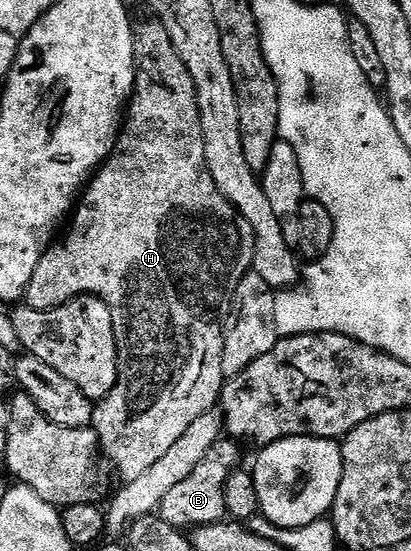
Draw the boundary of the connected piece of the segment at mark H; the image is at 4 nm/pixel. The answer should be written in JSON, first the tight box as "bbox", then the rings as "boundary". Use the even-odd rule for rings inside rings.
{"bbox":[25,17,256,481],"boundary":[[[149,17],[150,19],[137,20],[134,23],[134,93],[130,97],[128,104],[128,114],[125,116],[122,129],[118,133],[118,141],[114,144],[114,151],[106,158],[105,163],[94,172],[92,178],[85,184],[84,190],[81,192],[80,198],[76,203],[76,210],[73,212],[72,220],[74,224],[70,227],[70,232],[66,235],[66,240],[63,243],[55,242],[53,245],[46,248],[46,252],[40,257],[40,265],[36,265],[36,273],[32,273],[32,281],[26,287],[25,298],[32,301],[32,306],[41,311],[47,311],[50,307],[56,307],[59,303],[67,303],[69,299],[75,299],[78,295],[100,295],[103,297],[111,297],[113,299],[114,309],[114,332],[118,338],[118,380],[116,385],[110,392],[106,394],[105,399],[101,400],[100,405],[95,406],[94,422],[92,424],[93,430],[98,433],[98,446],[101,454],[107,455],[112,462],[118,466],[118,471],[123,476],[123,480],[131,481],[136,477],[140,477],[140,473],[144,473],[148,469],[152,469],[152,465],[156,465],[156,461],[160,461],[160,457],[164,457],[164,453],[168,453],[168,449],[172,449],[172,445],[176,445],[176,441],[180,441],[184,437],[184,433],[188,433],[188,427],[192,425],[192,421],[196,421],[196,417],[201,415],[209,415],[219,406],[222,397],[222,385],[224,376],[222,374],[222,336],[224,334],[224,318],[222,314],[227,314],[228,308],[231,306],[234,298],[234,291],[240,285],[240,281],[247,275],[254,266],[254,246],[256,245],[256,237],[252,225],[247,219],[234,208],[225,197],[218,192],[218,187],[212,181],[209,171],[202,169],[206,166],[206,158],[204,157],[204,133],[200,125],[200,109],[196,101],[196,89],[192,81],[192,73],[188,73],[188,69],[184,65],[184,61],[180,57],[180,53],[176,53],[176,45],[172,45],[172,37],[168,37],[168,29],[164,29],[164,25],[156,17]]]}

